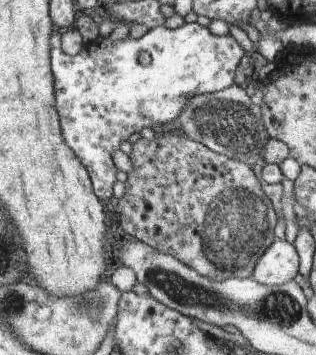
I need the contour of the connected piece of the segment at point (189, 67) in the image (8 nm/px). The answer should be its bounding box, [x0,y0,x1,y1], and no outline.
[52,22,244,200]

